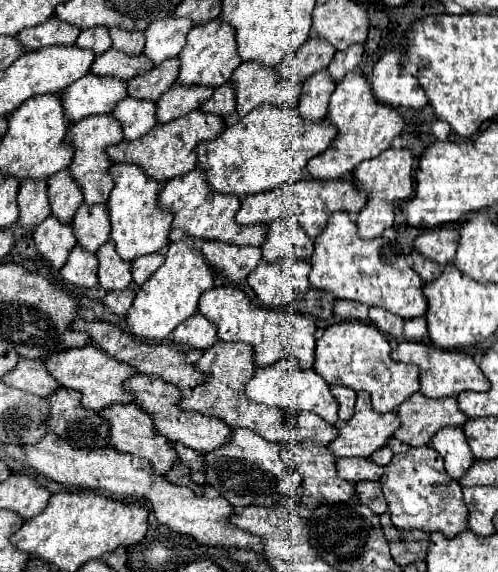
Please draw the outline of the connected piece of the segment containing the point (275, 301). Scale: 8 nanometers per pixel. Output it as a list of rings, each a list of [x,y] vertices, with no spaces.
[[[262,260],[248,276],[248,284],[256,292],[260,306],[284,308],[304,298],[310,288],[308,272],[310,264],[304,260],[280,260],[274,264]]]

